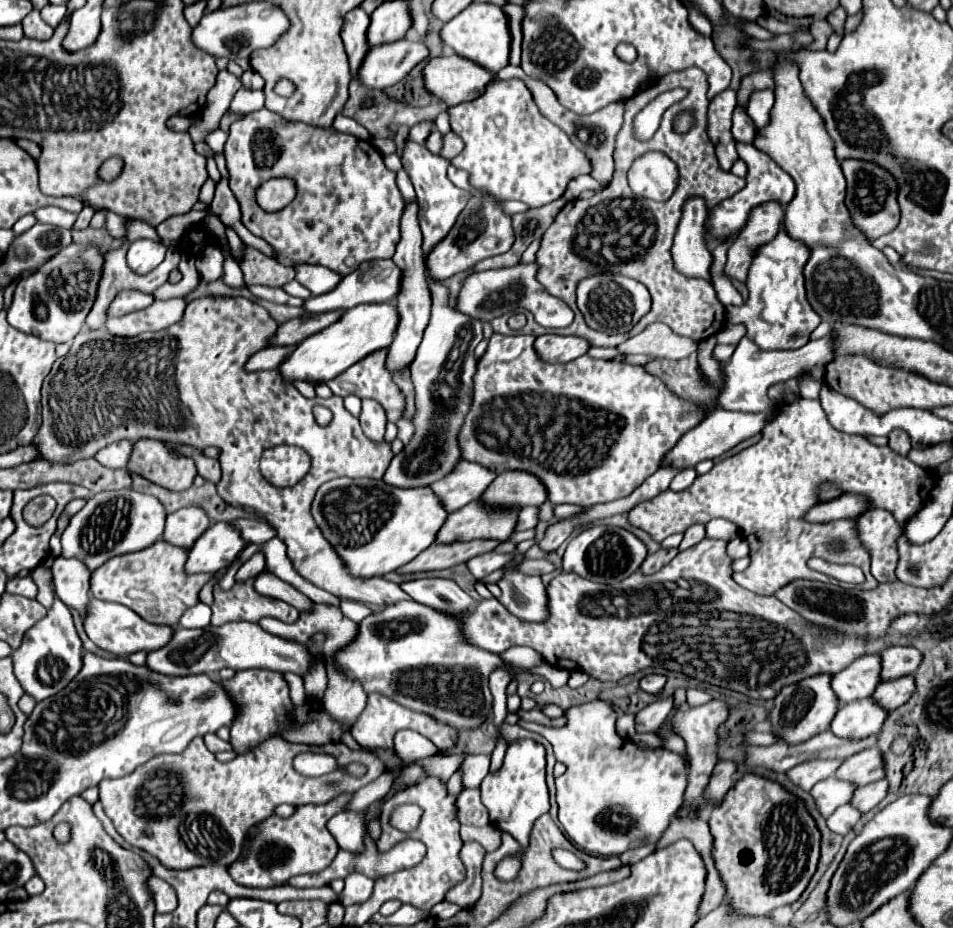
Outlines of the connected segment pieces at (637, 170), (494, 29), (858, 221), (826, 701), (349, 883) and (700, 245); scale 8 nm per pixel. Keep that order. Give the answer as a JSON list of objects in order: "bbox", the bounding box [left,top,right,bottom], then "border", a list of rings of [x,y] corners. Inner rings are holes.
[{"bbox":[629,153,678,202],"border":[[[649,153],[633,163],[629,185],[637,195],[661,202],[674,193],[678,177],[678,168],[663,153]]]},{"bbox":[441,3,511,71],"border":[[[471,3],[471,7],[463,9],[459,15],[455,15],[451,21],[447,21],[441,29],[443,43],[451,47],[457,55],[467,57],[489,71],[499,71],[509,63],[509,51],[511,51],[511,31],[507,15],[501,7],[489,5],[489,3]]]},{"bbox":[841,159,899,239],"border":[[[857,159],[841,161],[843,175],[847,179],[847,197],[845,205],[851,213],[853,225],[869,239],[877,239],[889,231],[893,231],[895,223],[899,223],[899,205],[897,205],[897,189],[895,179],[887,175],[881,167],[875,167],[875,163],[863,163]]]},{"bbox":[769,675,839,743],"border":[[[813,675],[803,679],[801,683],[787,685],[781,689],[781,693],[775,697],[775,707],[769,713],[769,721],[773,725],[773,731],[785,741],[785,743],[801,743],[807,741],[823,731],[829,729],[835,713],[839,711],[839,699],[835,691],[831,689],[831,675]]]},{"bbox":[341,873,373,905],"border":[[[351,873],[345,877],[345,889],[341,893],[341,905],[351,905],[351,903],[361,903],[363,899],[369,899],[373,887],[373,879],[361,875],[361,873]]]},{"bbox":[673,197,711,279],"border":[[[691,197],[683,203],[681,221],[673,243],[673,261],[683,275],[709,279],[711,253],[705,245],[707,205],[703,197]]]}]

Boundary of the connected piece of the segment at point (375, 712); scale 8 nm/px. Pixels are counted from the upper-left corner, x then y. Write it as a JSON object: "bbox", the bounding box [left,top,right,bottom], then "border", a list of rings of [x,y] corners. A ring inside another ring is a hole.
{"bbox":[351,693,459,751],"border":[[[369,693],[367,697],[367,707],[363,709],[363,713],[359,715],[359,719],[355,721],[353,729],[351,729],[351,735],[353,739],[363,747],[363,749],[369,749],[369,751],[375,751],[375,749],[391,749],[393,747],[393,737],[397,731],[401,729],[413,729],[421,735],[425,735],[429,741],[435,743],[437,749],[453,749],[457,745],[457,739],[459,739],[459,731],[447,723],[441,723],[437,719],[433,719],[431,715],[427,713],[419,713],[419,711],[411,711],[403,705],[399,705],[397,701],[385,697],[385,695],[379,695],[379,693]]]}

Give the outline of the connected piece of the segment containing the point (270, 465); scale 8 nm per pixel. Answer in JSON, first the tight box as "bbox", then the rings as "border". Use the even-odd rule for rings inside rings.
{"bbox":[261,445,309,487],"border":[[[277,445],[263,453],[261,475],[277,487],[293,487],[309,471],[309,455],[295,445]]]}

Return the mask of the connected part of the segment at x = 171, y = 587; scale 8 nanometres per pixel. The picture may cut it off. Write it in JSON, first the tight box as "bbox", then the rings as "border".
{"bbox":[91,539,211,627],"border":[[[161,539],[147,549],[117,555],[93,571],[91,593],[101,601],[113,601],[129,607],[147,623],[177,627],[181,615],[189,607],[199,603],[199,591],[211,579],[211,575],[207,573],[187,575],[185,573],[187,555],[189,549],[171,545]]]}

